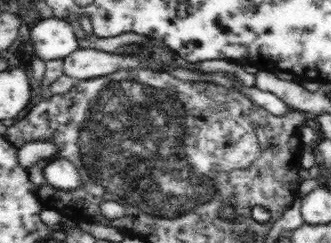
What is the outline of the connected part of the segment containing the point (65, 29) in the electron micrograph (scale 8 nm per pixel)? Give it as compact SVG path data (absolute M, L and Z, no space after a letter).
M48 18L41 20L31 30L34 52L42 60L61 61L80 50L79 39L68 20Z

